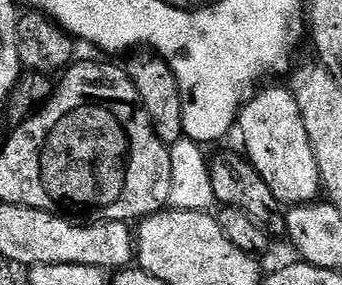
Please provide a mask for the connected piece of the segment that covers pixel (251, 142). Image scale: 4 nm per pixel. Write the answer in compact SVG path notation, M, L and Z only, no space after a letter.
M264 88L248 97L240 110L238 117L238 132L240 140L244 143L243 155L258 170L262 182L270 186L270 194L282 206L295 206L297 204L311 204L321 195L320 171L318 161L314 158L314 150L310 150L310 138L306 135L306 126L302 123L302 110L298 110L298 102L292 97L291 91L284 88Z

